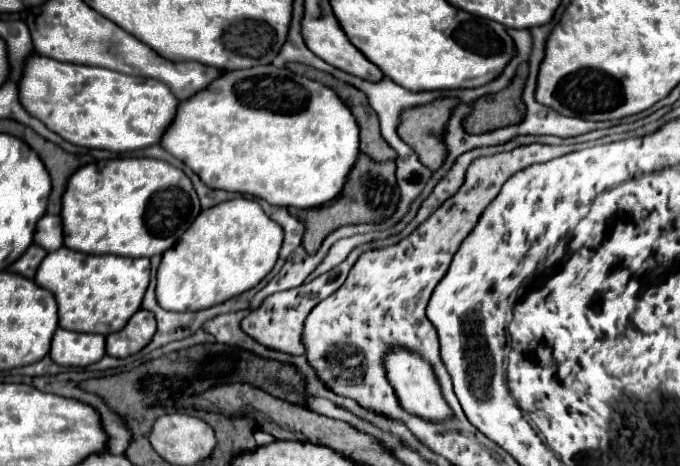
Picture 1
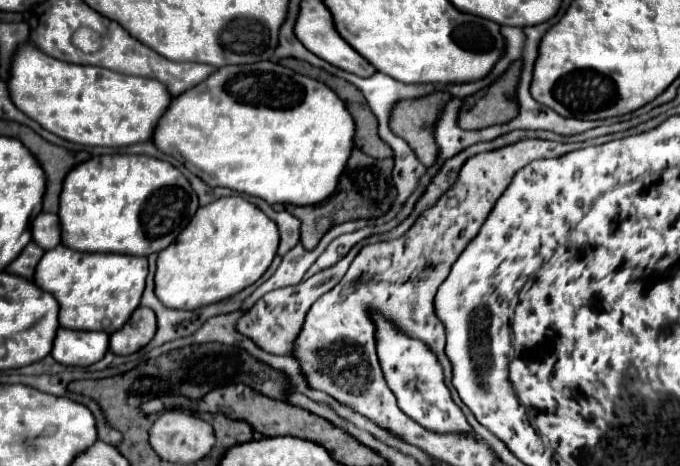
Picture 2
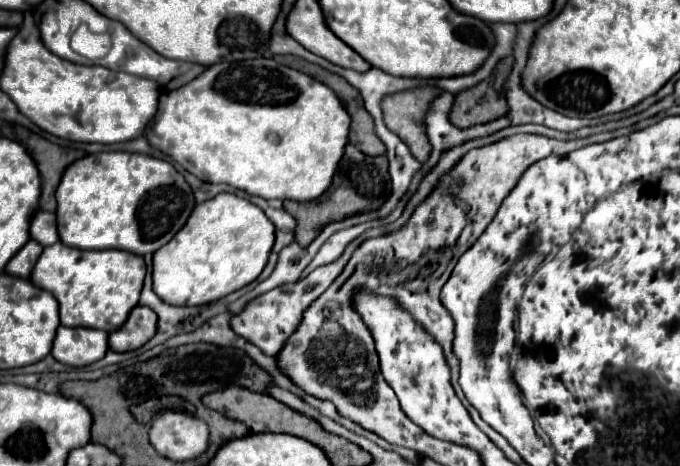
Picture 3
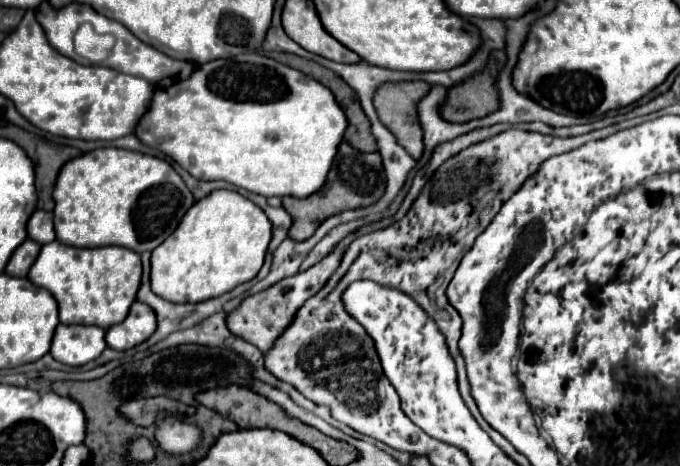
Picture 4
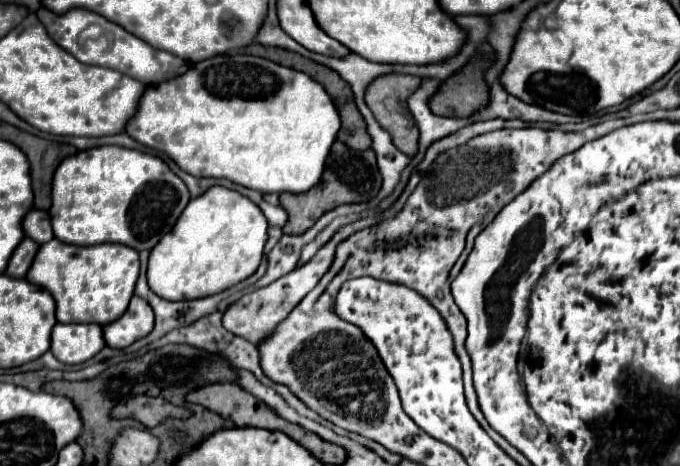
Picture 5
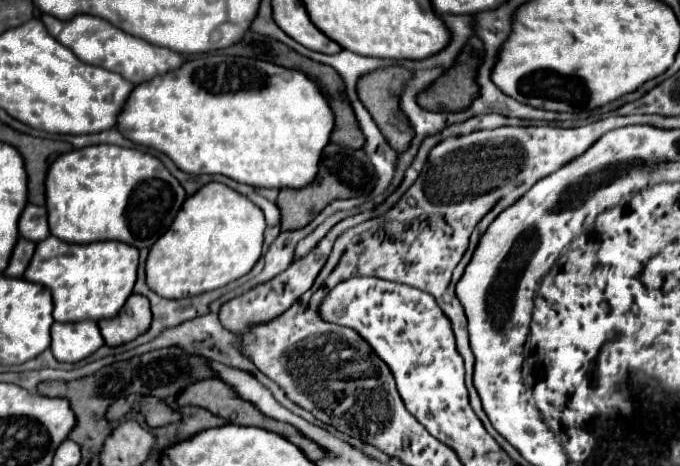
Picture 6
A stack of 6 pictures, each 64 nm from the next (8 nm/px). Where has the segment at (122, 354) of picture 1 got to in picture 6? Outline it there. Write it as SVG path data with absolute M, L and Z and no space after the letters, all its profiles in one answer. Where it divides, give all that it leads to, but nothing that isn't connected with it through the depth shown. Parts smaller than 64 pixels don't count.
M132 294L120 314L112 320L100 320L98 326L108 346L122 346L132 342L136 336L144 334L152 324L148 298Z

